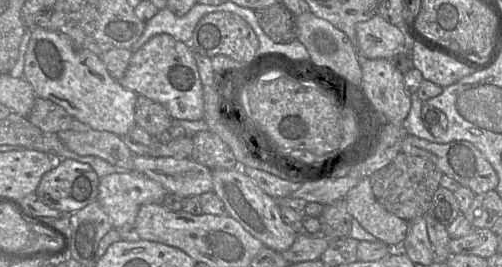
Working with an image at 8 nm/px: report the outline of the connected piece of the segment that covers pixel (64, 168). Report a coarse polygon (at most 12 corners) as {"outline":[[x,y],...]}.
{"outline":[[58,159],[35,194],[73,214],[97,200],[89,164]]}

